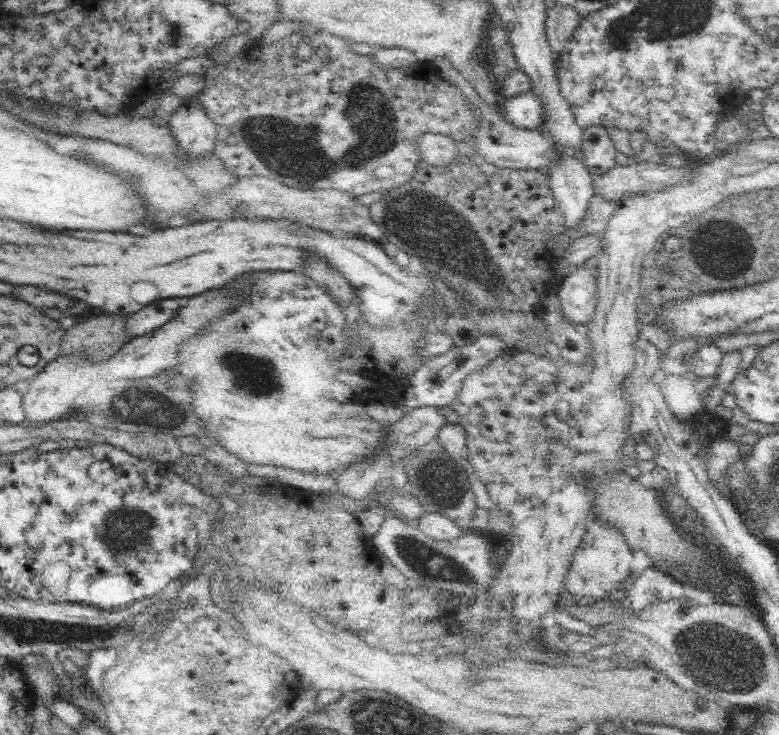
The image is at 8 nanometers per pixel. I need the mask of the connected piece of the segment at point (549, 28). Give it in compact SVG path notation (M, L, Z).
M549 3L545 29L547 39L554 55L558 55L568 42L582 15L571 6L559 3Z

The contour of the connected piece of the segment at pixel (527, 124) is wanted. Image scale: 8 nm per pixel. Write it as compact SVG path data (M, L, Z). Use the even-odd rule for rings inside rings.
M531 91L502 102L502 118L518 128L536 130L544 123L544 107Z

